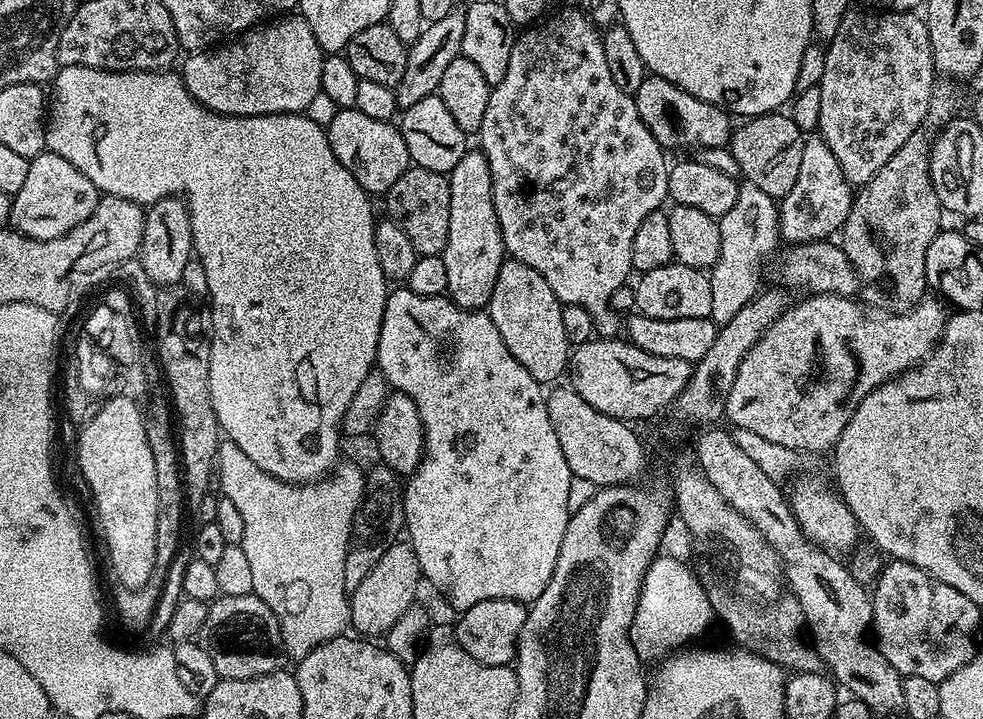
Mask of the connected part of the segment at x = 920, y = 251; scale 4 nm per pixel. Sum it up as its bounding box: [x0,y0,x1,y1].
[842,78,960,313]

